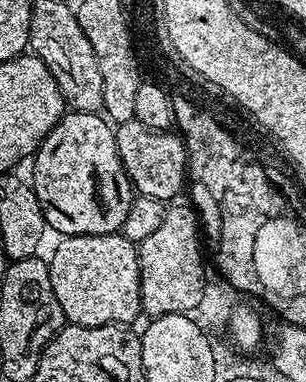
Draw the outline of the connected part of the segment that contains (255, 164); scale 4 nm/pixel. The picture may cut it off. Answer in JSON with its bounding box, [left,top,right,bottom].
[171,99,283,239]

